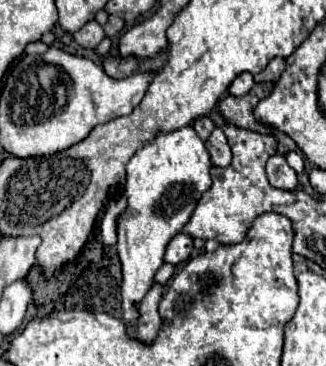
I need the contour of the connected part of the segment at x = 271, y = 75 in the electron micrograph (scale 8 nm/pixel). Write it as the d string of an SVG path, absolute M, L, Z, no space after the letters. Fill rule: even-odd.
M274 58L274 60L270 60L270 64L268 64L262 72L258 72L258 74L254 76L254 80L256 80L258 84L260 84L260 82L276 82L276 80L280 78L282 70L284 70L284 58Z

